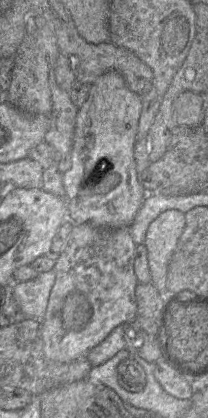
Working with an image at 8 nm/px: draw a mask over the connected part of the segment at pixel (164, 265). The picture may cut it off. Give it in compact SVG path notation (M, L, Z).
M180 210L161 213L148 227L146 246L151 283L167 295L166 281L170 261L186 227L186 215Z

